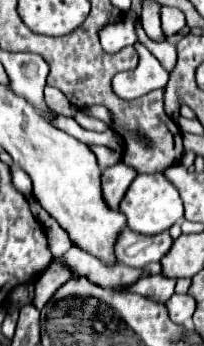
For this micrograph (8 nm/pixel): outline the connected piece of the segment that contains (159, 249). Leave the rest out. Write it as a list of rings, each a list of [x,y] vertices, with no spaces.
[[[125,229],[125,233],[121,233],[121,237],[117,239],[117,261],[129,267],[145,267],[153,261],[161,261],[171,245],[173,239],[169,231],[147,237]]]

